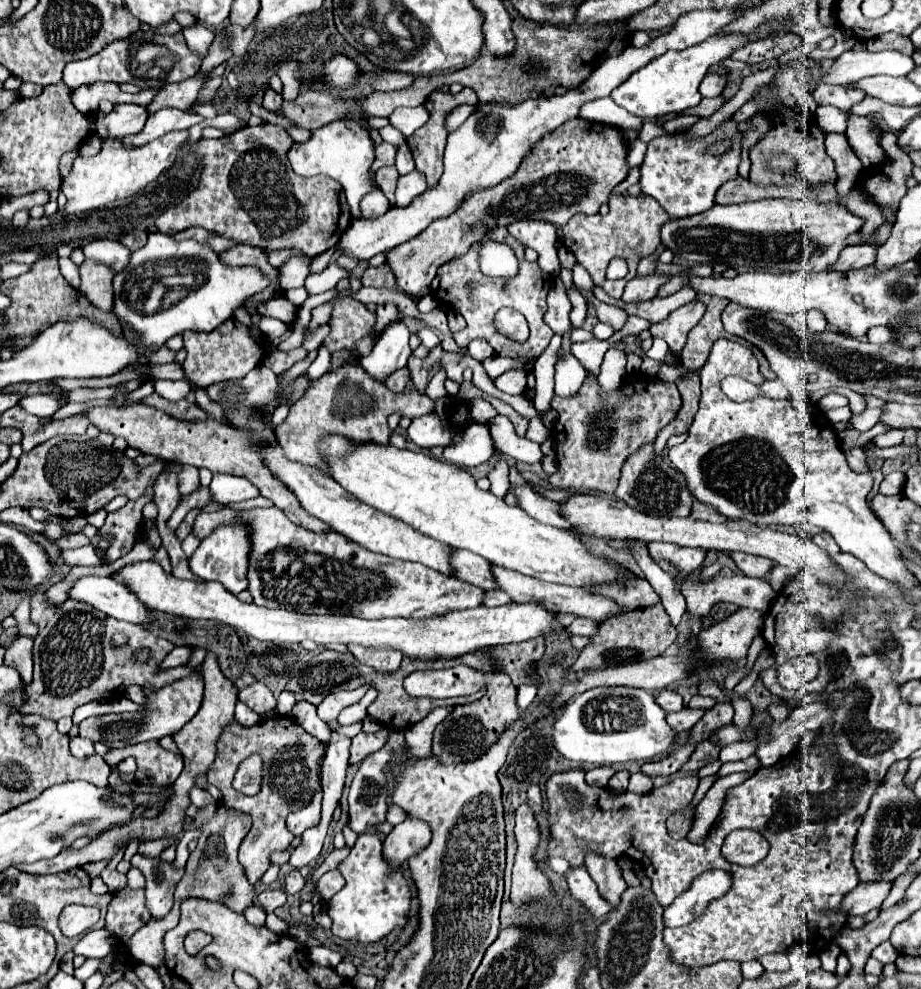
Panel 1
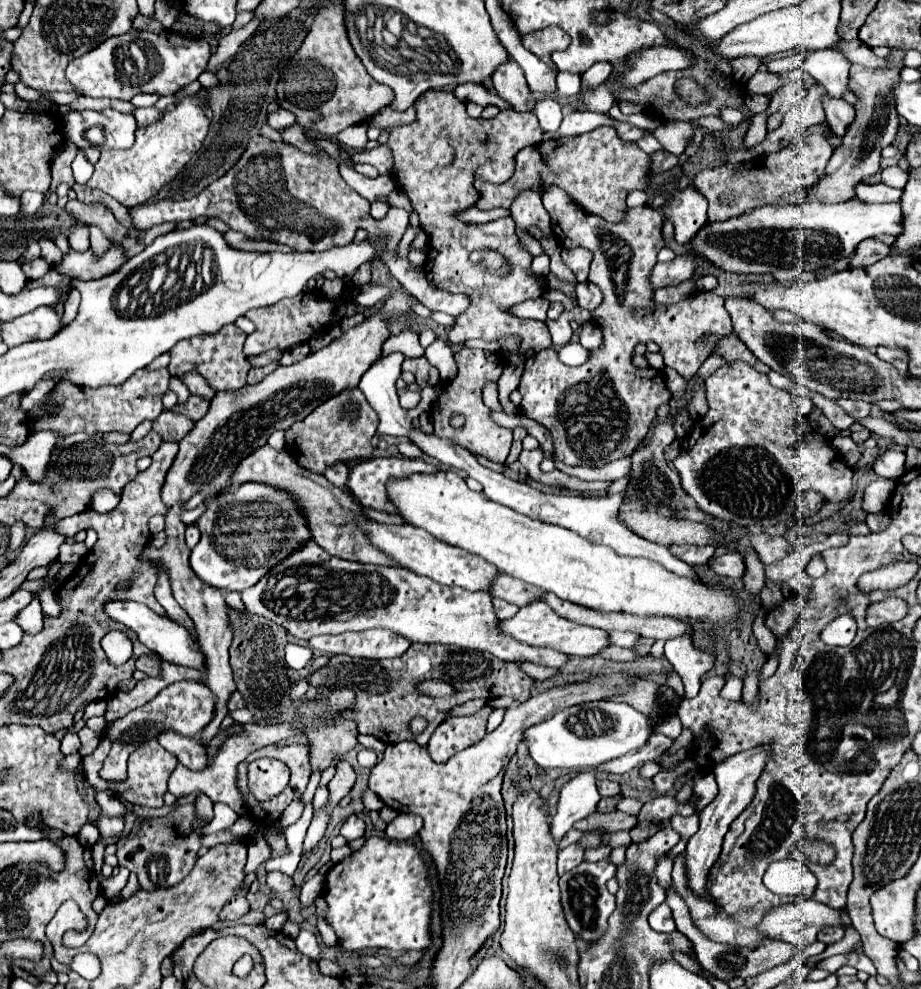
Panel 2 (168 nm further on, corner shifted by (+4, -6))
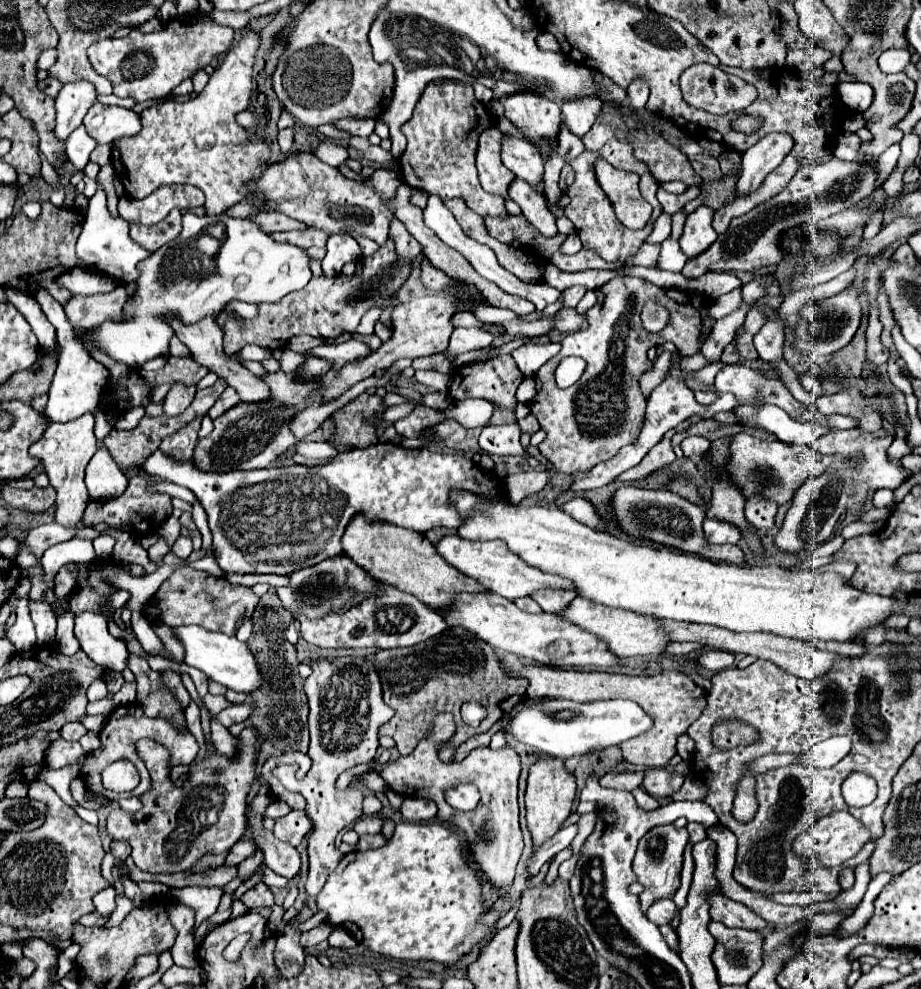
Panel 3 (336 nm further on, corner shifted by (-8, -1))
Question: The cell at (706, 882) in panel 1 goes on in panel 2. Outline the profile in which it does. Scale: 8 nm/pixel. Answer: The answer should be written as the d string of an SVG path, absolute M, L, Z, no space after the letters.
M661 904L649 914L649 924L655 932L671 932L671 908Z

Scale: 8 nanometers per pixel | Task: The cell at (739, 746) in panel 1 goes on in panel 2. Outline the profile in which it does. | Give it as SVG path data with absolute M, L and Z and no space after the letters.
M705 774L701 778L695 780L695 788L693 792L699 796L699 800L695 802L697 810L701 810L705 804L709 804L715 796L717 796L717 784L715 784L715 774Z

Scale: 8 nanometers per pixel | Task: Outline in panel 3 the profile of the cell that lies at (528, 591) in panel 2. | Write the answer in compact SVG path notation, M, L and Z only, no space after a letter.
M541 591L541 595L533 595L533 599L543 607L543 611L547 613L559 613L559 611L565 611L571 601L577 597L575 591Z

